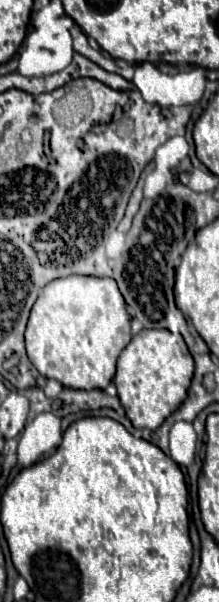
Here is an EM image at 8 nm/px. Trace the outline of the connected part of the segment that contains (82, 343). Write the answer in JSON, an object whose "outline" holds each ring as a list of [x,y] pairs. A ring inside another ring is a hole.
{"outline":[[[72,274],[48,282],[34,302],[26,326],[32,366],[42,376],[76,390],[104,390],[112,382],[116,360],[130,338],[130,316],[116,280],[96,276]]]}

